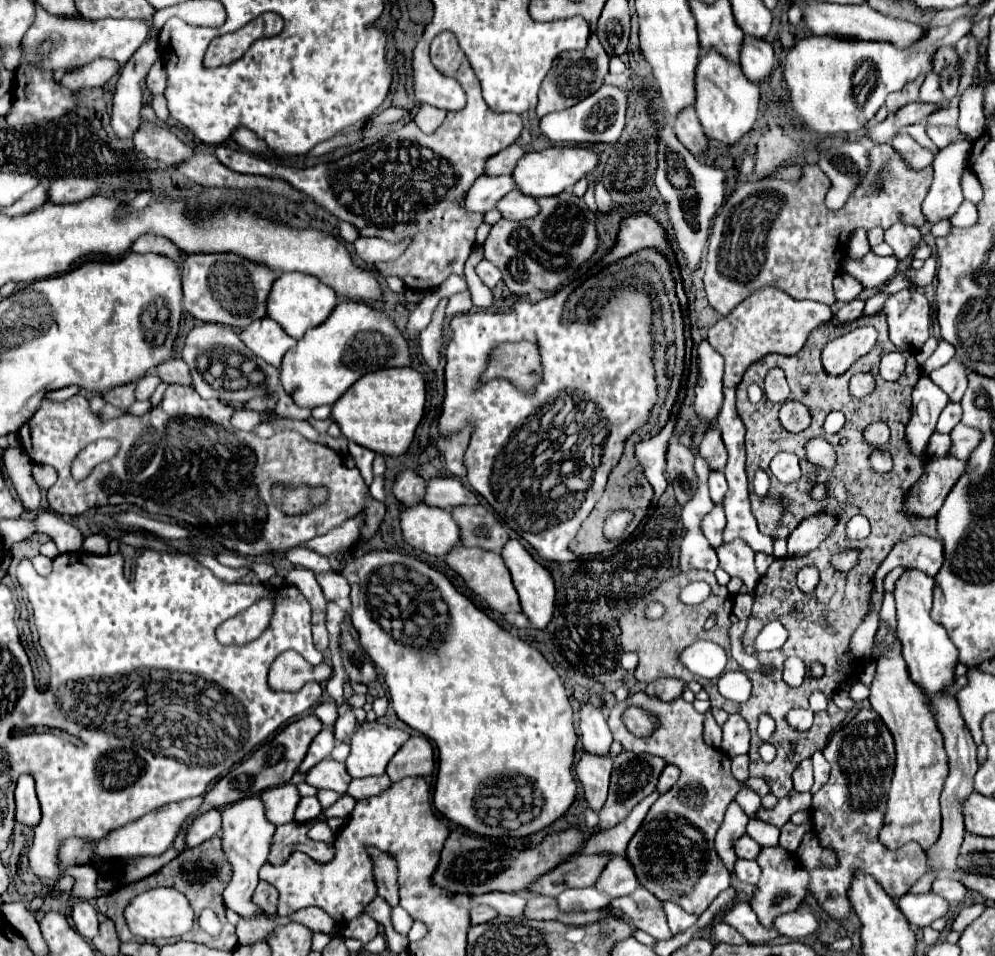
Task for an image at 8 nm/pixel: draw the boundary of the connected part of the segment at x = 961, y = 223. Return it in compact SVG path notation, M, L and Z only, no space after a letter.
M963 201L959 211L951 217L953 227L973 227L977 223L977 207L971 201Z

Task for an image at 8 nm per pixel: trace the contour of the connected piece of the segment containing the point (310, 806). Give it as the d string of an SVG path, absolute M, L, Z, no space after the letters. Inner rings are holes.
M303 797L295 809L295 821L309 823L309 821L317 819L319 813L321 813L321 805L319 805L317 797Z

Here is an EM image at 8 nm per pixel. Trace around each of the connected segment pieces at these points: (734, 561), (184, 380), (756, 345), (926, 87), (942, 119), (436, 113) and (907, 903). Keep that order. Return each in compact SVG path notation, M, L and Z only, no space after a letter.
M739 539L733 543L723 543L717 549L717 557L719 567L727 571L731 577L739 577L747 585L747 591L753 593L759 579L755 571L755 553Z
M169 359L167 363L157 367L157 375L165 381L165 383L177 383L183 387L191 387L191 375L189 375L189 367L185 367L183 359Z
M765 287L755 291L751 297L741 301L731 315L725 315L717 321L707 335L709 345L719 351L725 359L725 387L737 387L745 369L759 361L767 353L781 353L781 355L795 355L807 341L807 335L827 323L831 319L831 307L817 301L795 301L793 297L785 295L775 287Z
M929 73L921 85L921 101L925 103L943 103L945 97L941 95L939 91L939 83L937 83L937 75L935 73Z
M959 95L957 97L953 97L945 107L941 107L939 111L935 111L935 113L931 114L927 121L925 121L925 125L929 126L957 126L957 115L959 115L959 109L957 109L957 105L959 105Z
M419 105L417 113L415 113L415 123L419 125L421 131L425 133L433 133L441 121L445 119L445 111L443 109L435 109L431 105Z
M931 891L925 895L903 895L897 899L899 909L915 927L927 927L935 919L945 917L949 911L949 901L941 899L941 895L933 895Z

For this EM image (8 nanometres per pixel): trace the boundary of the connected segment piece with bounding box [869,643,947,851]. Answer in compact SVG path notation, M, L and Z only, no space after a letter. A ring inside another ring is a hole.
M897 643L893 651L881 653L877 660L877 673L871 683L871 707L889 727L895 749L895 775L889 791L889 803L885 813L885 825L881 829L881 843L895 851L909 841L919 843L923 849L929 849L937 835L941 833L941 811L939 795L947 777L947 755L943 747L943 735L935 723L935 715L925 703L923 691L909 679L907 665L901 655L901 645Z

